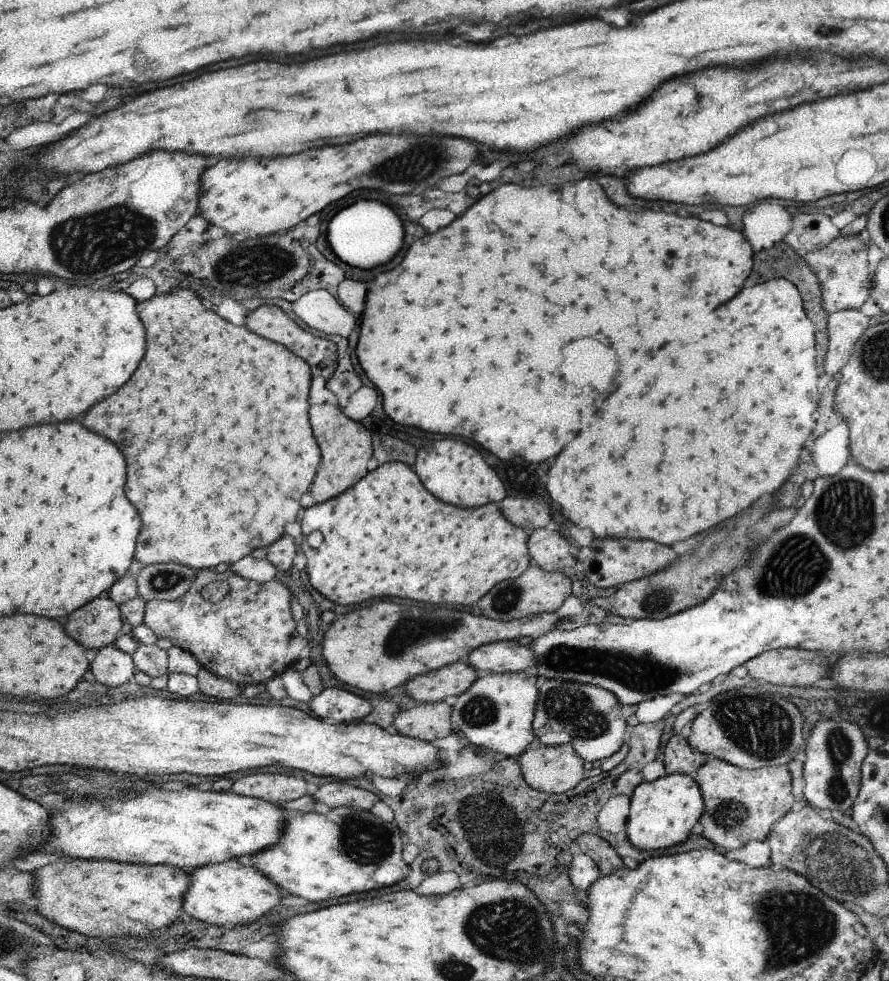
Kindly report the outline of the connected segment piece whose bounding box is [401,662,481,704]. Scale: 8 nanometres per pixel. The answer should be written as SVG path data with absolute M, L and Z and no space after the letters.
M455 662L409 680L401 692L411 696L417 704L437 704L447 696L459 698L477 678L481 678L481 672L469 662Z

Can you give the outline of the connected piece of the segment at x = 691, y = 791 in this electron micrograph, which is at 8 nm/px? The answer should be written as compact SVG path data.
M665 774L651 782L641 782L631 792L629 814L625 818L627 842L639 850L663 850L679 844L697 828L697 818L703 812L703 800L695 780L683 774Z

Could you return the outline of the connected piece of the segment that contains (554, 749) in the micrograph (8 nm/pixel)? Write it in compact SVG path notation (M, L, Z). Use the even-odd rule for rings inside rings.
M563 744L563 746L537 746L537 748L529 748L525 750L519 758L519 766L521 766L521 778L523 782L533 788L533 790L539 790L539 792L545 792L545 794L553 794L553 796L559 796L559 794L565 794L569 792L571 788L575 788L581 780L583 780L583 764L579 760L579 756L571 750L569 744Z

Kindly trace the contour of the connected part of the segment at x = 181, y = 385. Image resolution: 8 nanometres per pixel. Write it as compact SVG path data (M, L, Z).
M179 288L177 292L165 292L161 296L149 296L137 302L135 314L145 328L145 354L127 384L123 384L123 388L119 388L109 398L91 406L81 420L87 430L109 438L125 456L127 478L123 490L127 492L127 500L137 508L141 516L141 532L135 544L135 560L143 566L177 562L195 570L213 570L217 564L227 562L231 566L245 554L251 554L251 550L271 544L281 536L283 524L295 518L299 510L299 498L305 494L315 470L319 468L321 454L307 422L307 390L313 380L307 364L287 346L259 338L245 326L233 326L205 308L209 306L203 304L203 300L199 300L193 290L185 288Z

